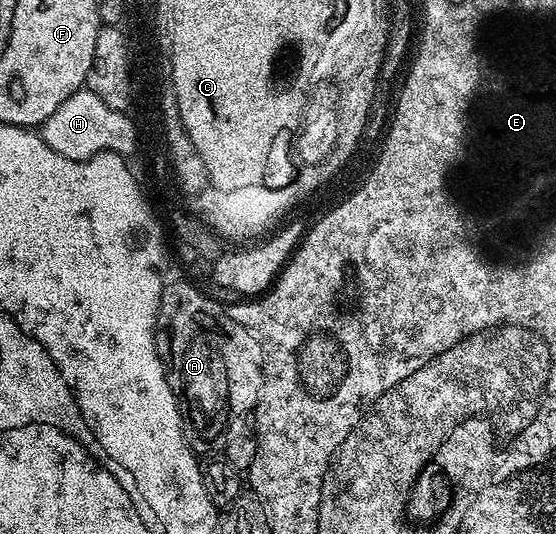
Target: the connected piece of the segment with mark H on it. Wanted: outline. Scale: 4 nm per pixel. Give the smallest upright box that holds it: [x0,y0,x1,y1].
[40,88,137,162]

